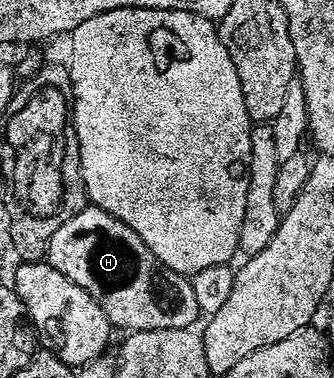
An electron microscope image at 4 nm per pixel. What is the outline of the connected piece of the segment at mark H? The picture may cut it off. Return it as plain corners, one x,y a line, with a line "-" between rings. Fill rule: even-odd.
88,204
81,212
77,212
57,232
53,232
53,240
49,240
45,260
61,276
69,276
73,284
81,284
97,304
101,304
101,312
111,321
112,327
123,329
123,332
132,330
156,330
157,328
181,328
182,330
194,327
195,321
201,318
197,308
197,296
193,296
191,279
186,274
173,272
168,266
154,261
141,236
129,228
117,216
102,210
100,206

